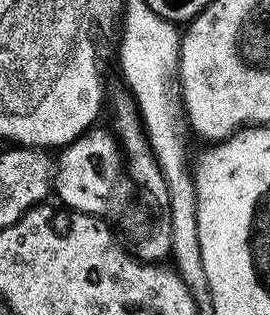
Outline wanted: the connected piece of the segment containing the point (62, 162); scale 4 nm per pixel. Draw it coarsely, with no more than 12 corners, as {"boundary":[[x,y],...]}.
{"boundary":[[93,126],[59,149],[52,187],[73,212],[103,217],[122,149]]}

